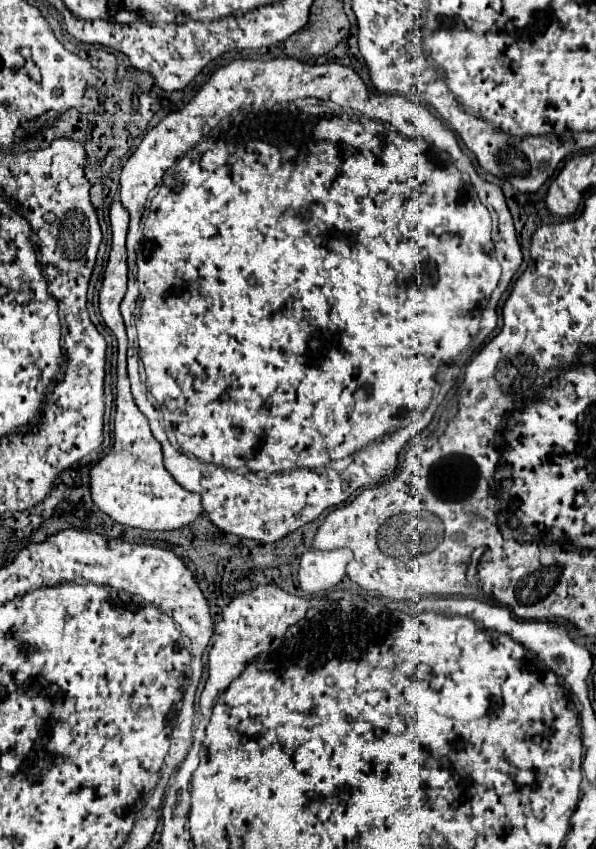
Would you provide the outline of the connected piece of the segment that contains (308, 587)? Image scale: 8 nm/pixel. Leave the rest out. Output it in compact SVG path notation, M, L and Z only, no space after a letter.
M350 548L342 550L308 550L300 558L298 582L306 594L318 594L334 588L346 574L346 564L352 560Z

